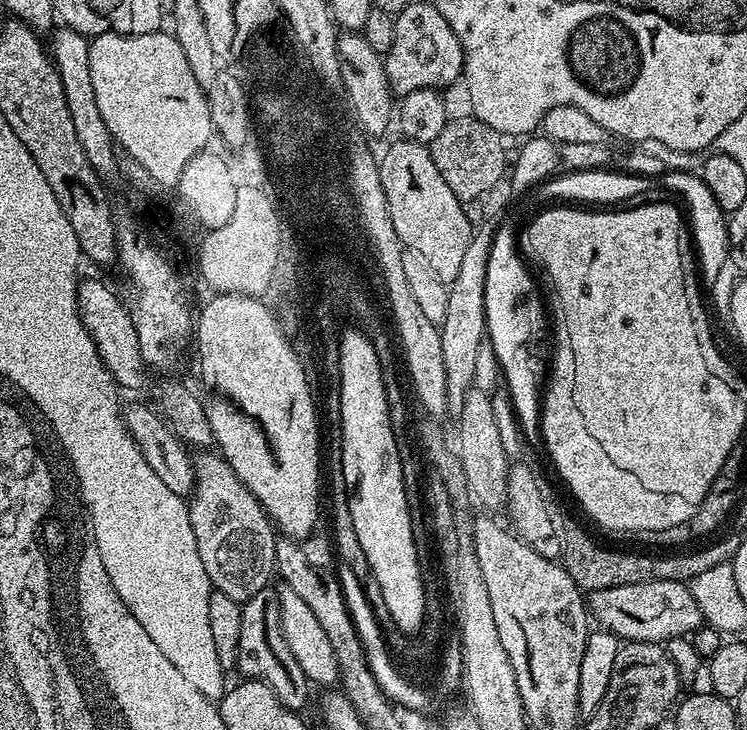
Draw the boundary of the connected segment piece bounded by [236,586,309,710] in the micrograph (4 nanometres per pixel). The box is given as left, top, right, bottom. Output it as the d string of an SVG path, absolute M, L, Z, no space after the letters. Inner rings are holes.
M267 586L259 590L242 604L240 613L242 614L242 634L238 638L238 654L236 655L236 668L238 672L241 672L239 675L269 684L276 692L281 704L287 708L303 709L303 704L308 700L309 685L306 683L301 666L298 666L297 658L294 658L294 654L290 652L290 647L283 636L277 589Z

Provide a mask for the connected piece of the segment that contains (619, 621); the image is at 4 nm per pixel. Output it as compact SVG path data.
M678 580L634 582L630 586L603 588L590 596L590 616L601 629L612 632L617 640L664 644L679 636L687 637L704 624L702 610L694 602L694 594L687 583Z

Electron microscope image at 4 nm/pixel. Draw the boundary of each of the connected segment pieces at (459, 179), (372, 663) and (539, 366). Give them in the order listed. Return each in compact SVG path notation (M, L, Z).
M465 114L457 120L449 119L427 149L434 158L434 166L438 166L438 174L446 178L446 186L450 186L450 190L454 190L454 194L463 202L481 193L491 193L496 184L505 179L508 157L504 154L503 143L505 141L500 133L486 126L486 122Z
M343 562L335 565L334 573L336 580L341 586L346 610L349 611L349 616L353 620L358 638L361 640L362 650L365 652L365 660L368 663L370 672L374 674L380 689L386 693L393 705L399 706L401 709L409 708L412 712L420 712L423 708L433 707L434 701L429 694L417 692L413 677L404 676L400 673L397 661L388 647L388 641L384 638L384 632L378 626L378 618L374 618L374 610L370 610L370 602L366 602L366 590L364 589L364 584L359 581L357 574L354 574L350 567Z
M508 228L495 229L493 245L490 246L489 261L486 262L485 284L486 339L492 344L497 356L503 383L508 389L508 398L516 411L516 423L523 439L539 445L540 402L546 383L546 364L540 360L528 360L536 343L544 336L544 304L540 292L516 249L516 236Z

